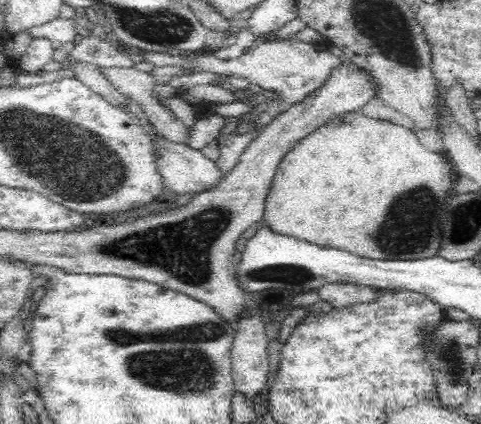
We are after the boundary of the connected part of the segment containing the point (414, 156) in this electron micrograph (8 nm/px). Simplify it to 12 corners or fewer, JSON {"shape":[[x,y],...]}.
{"shape":[[360,110],[281,158],[264,219],[360,257],[429,258],[456,177]]}

